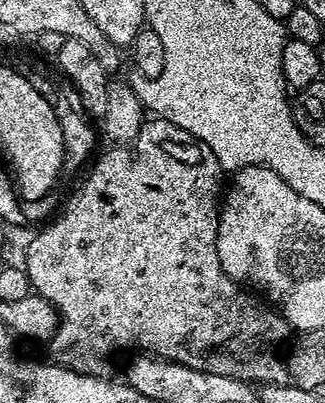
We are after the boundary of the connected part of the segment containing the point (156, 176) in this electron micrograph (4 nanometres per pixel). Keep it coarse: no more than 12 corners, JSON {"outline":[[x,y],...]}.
{"outline":[[157,116],[26,250],[53,361],[285,383],[228,277],[224,171]]}

